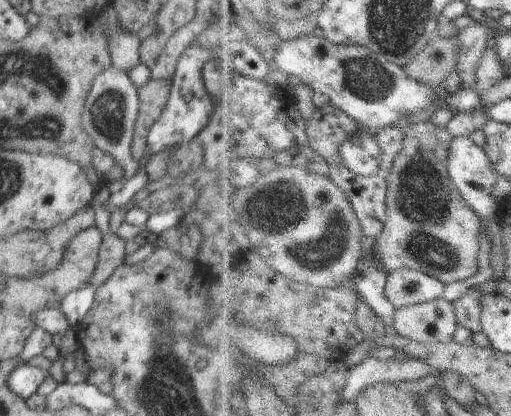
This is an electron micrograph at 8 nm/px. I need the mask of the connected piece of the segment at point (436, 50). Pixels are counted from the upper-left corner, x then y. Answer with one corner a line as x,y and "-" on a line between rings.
458,38
433,39
428,48
419,54
411,65
408,74
414,82
428,84
437,90
454,74
460,58
460,40

